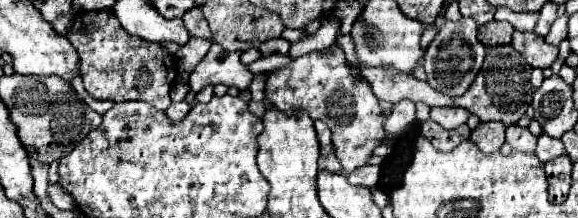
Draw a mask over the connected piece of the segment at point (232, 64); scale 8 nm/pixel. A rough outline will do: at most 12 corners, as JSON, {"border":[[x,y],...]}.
{"border":[[214,42],[190,74],[190,90],[226,84],[248,90],[252,72],[238,52]]}

